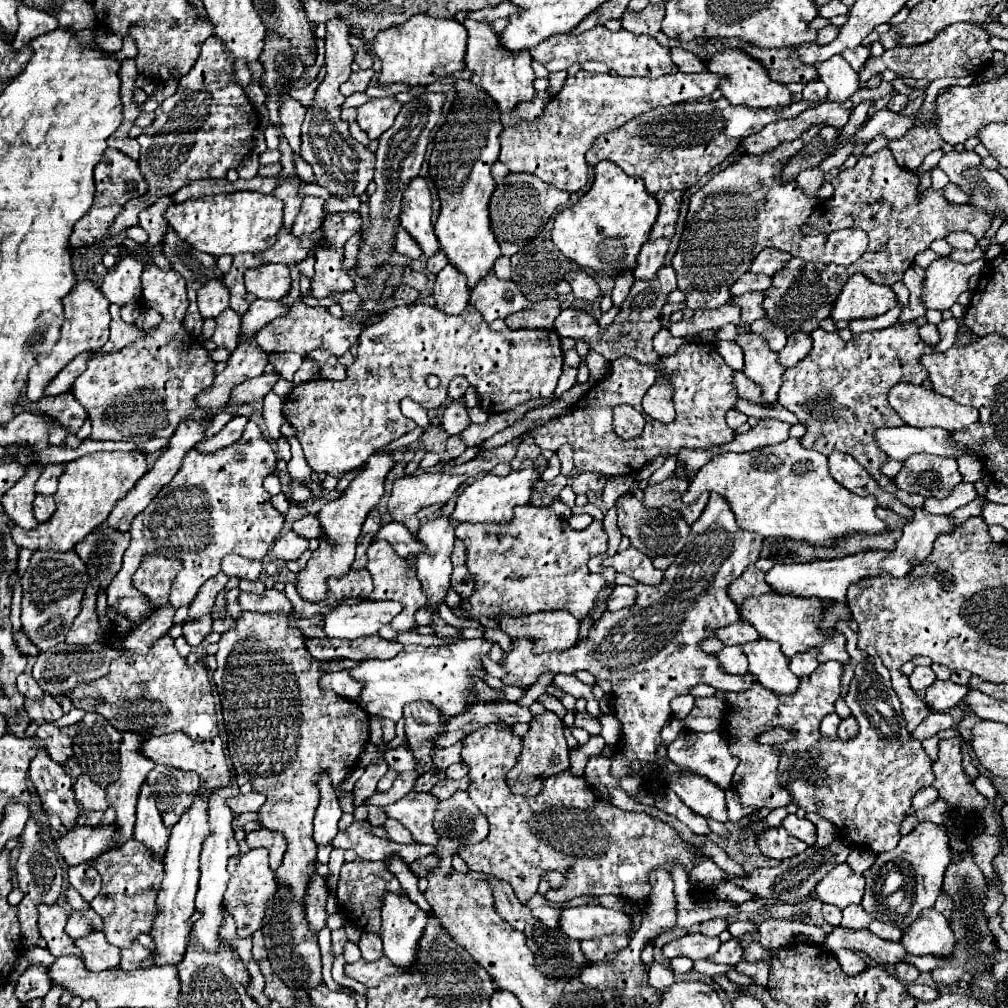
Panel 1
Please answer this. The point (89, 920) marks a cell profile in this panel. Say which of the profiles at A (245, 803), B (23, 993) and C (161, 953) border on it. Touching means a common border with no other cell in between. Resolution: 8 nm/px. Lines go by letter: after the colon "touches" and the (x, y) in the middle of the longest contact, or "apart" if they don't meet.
A: apart
B: apart
C: apart

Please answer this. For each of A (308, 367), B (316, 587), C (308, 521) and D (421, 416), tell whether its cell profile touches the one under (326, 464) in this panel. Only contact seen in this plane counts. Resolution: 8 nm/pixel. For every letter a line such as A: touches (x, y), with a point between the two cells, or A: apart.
A: touches (307, 381)
B: touches (374, 453)
C: apart
D: touches (414, 401)

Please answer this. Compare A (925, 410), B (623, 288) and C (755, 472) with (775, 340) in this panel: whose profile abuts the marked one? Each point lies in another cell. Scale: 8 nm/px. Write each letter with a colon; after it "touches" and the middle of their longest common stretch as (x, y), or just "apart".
A: apart
B: apart
C: apart

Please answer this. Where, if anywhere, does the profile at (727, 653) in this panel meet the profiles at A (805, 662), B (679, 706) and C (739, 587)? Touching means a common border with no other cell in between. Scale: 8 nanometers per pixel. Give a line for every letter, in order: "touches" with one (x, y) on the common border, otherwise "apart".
A: apart
B: apart
C: apart

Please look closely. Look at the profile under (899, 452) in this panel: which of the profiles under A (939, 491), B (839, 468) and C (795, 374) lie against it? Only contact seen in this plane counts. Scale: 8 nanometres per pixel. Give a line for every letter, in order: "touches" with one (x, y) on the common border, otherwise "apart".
A: touches (931, 454)
B: apart
C: touches (876, 440)

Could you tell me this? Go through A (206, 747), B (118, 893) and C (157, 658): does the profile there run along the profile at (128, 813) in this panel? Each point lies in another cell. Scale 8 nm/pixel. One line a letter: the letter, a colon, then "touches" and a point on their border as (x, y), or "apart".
A: touches (144, 755)
B: touches (122, 844)
C: touches (134, 732)

